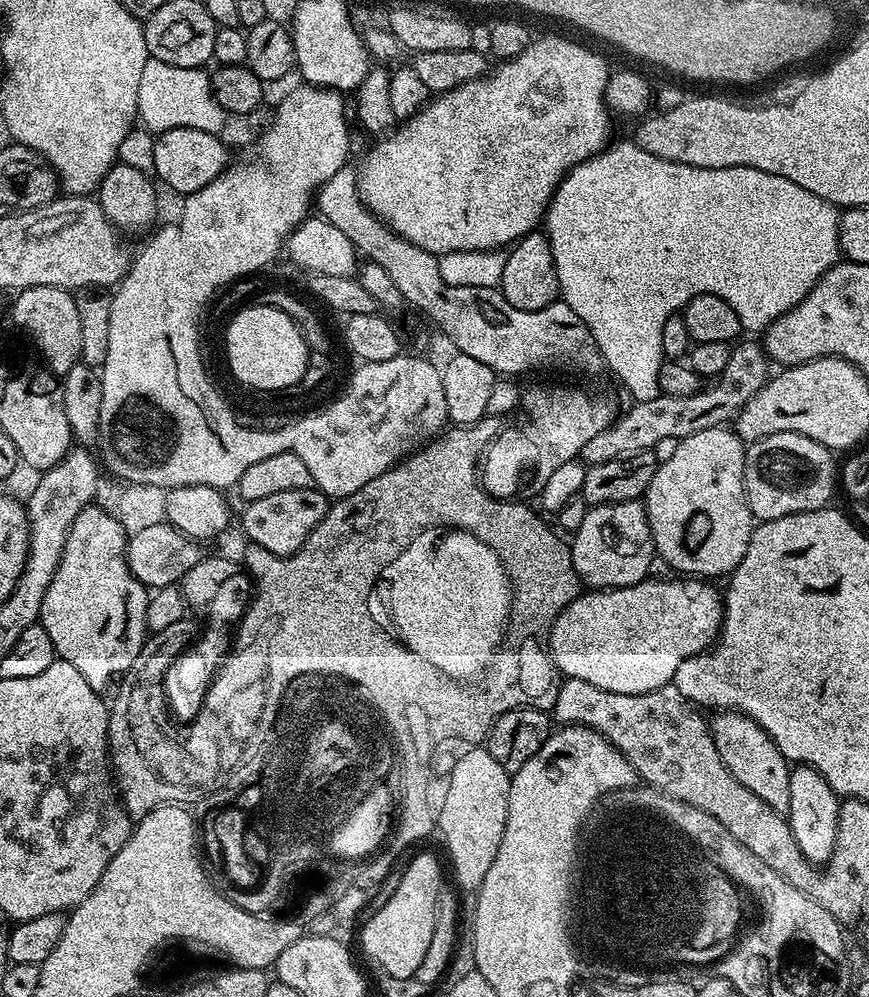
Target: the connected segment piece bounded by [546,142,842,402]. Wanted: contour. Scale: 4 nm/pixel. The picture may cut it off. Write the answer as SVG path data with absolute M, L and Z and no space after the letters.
M635 142L615 144L616 143L613 143L611 146L605 148L604 151L599 152L597 156L591 156L588 160L581 162L581 164L577 168L572 169L572 171L564 177L563 182L556 187L556 192L552 195L551 202L548 203L548 211L546 213L546 225L548 224L548 228L546 227L546 235L552 247L552 253L554 254L554 266L558 274L562 302L566 306L570 306L570 310L574 310L574 314L578 314L578 318L582 318L582 322L586 322L586 330L590 330L594 342L597 343L598 350L604 357L607 371L612 371L613 374L624 383L625 390L632 395L631 399L635 402L650 402L650 398L658 398L660 396L658 370L664 365L666 359L664 351L662 350L662 326L666 326L666 318L677 315L677 313L683 310L698 294L714 294L718 298L722 298L722 302L726 302L726 306L730 306L730 310L734 310L734 314L738 314L738 322L745 333L763 333L779 316L786 314L794 306L802 303L810 294L812 287L841 259L840 218L842 212L841 209L837 208L835 204L832 204L826 198L818 198L818 194L810 194L810 190L802 190L802 186L798 186L798 182L790 182L778 174L766 174L762 170L754 170L753 168L699 168L693 164L679 164L678 162L670 162L666 158L658 158L654 154L647 152L646 149L641 148L640 145Z

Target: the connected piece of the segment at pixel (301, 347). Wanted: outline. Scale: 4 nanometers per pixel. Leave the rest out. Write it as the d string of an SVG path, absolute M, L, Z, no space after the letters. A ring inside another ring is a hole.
M257 302L242 309L229 322L224 348L228 351L228 368L236 375L237 382L257 393L280 394L295 386L306 372L310 353L299 326L287 314Z

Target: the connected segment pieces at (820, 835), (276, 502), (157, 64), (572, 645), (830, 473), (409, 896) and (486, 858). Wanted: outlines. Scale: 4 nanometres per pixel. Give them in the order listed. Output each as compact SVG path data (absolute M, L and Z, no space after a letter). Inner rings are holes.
M809 764L795 765L790 771L790 810L786 819L794 834L794 842L798 842L798 850L807 858L809 864L823 866L836 849L838 838L838 818L840 817L841 797Z
M313 486L302 490L281 490L279 494L269 494L266 498L247 501L240 524L247 539L262 550L270 550L275 556L292 556L306 542L306 538L326 518L330 507L329 497Z
M152 57L142 68L138 82L138 108L139 121L154 134L178 128L218 134L228 122L228 113L214 98L211 77L205 69L170 66Z
M655 578L642 581L629 588L613 588L611 590L588 590L579 596L574 602L570 602L558 614L558 618L552 623L552 632L549 634L548 646L552 654L552 660L556 663L556 669L567 679L582 678L582 682L590 682L590 686L598 686L598 690L610 690L614 694L646 694L650 690L658 690L662 686L672 683L674 674L686 658L697 656L700 652L707 652L720 635L720 623L724 621L724 602L721 593L715 592L708 582L684 582L688 584L659 584Z
M797 432L770 434L747 445L744 454L744 493L753 517L763 522L786 518L790 514L819 510L829 503L832 491L838 488L838 464L832 461L833 453L826 446L814 442Z
M428 852L418 853L405 866L388 901L368 921L363 921L365 924L360 932L360 944L365 954L377 964L375 967L379 971L394 978L414 976L435 935L436 910L441 893L439 862Z
M480 746L472 748L468 754L462 754L450 776L438 832L444 835L456 884L469 894L482 886L486 870L490 870L490 862L494 862L494 854L498 854L498 846L506 830L511 785L510 773L502 770L492 755Z

